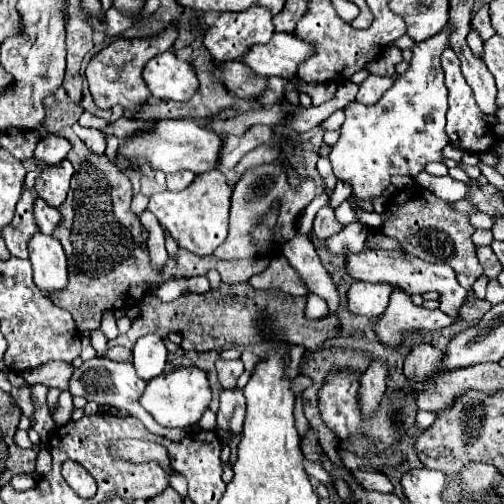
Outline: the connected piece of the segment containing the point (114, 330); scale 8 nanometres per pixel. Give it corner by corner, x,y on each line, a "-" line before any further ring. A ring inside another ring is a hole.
107,311
107,314
102,316
100,329
103,330
103,333
108,340
112,340
115,336
118,336
119,332
113,312

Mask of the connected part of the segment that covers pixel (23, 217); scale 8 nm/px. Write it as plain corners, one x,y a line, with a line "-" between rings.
25,190
21,200
17,202
17,210
13,220
1,230
1,236
11,252
11,256
17,258
29,258
27,252
27,238
31,238
31,234
39,232
31,214
31,202
35,200
35,192
33,190

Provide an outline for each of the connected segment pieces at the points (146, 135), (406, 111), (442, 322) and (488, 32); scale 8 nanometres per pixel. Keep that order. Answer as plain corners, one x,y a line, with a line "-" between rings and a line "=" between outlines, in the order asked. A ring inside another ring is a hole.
169,118
169,120
161,120
153,130
141,132
141,134
129,138
125,144
121,144
117,168
119,170
137,168
137,164
131,162
129,158
147,156
153,170
159,168
165,174
173,174
179,170
191,170
195,174
201,174
201,172
209,172
209,170
217,168
221,148
223,148
223,140
215,132
197,126
189,118
-
123,154
127,154
127,156
123,156
=
449,26
433,38
417,42
411,48
413,58
409,70
395,80
375,106
349,102
343,108
345,122
337,144
329,152
329,160
337,180
349,182
357,198
371,202
389,186
391,176
413,178
423,172
427,162
441,162
443,148
447,146
447,88
443,84
443,72
439,70
439,54
443,46
449,46
447,34
451,34
=
397,290
391,294
389,310
383,314
381,322
373,326
379,340
391,348
399,346
405,332
413,330
439,330
449,324
453,324
455,318
447,316
441,310
427,310
421,306
415,306
411,302
409,294
403,294
403,290
=
487,4
481,6
481,8
473,14
473,26
479,30
479,34
481,34
483,40
489,40
489,38
495,34
495,30
493,30
493,26
491,26
491,20
489,20
489,6
487,6

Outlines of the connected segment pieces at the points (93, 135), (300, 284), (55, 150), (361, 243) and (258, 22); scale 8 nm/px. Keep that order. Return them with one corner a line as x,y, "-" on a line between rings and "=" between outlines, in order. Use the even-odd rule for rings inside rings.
73,124
73,132
87,144
87,148
93,152
93,154
103,154
105,152
105,138
99,130
93,130
93,128
83,128
79,124
=
273,258
261,274
251,278
251,284
257,286
257,290
281,288
283,292
291,296
307,296
309,292
301,276
287,262
287,258
=
47,134
45,138
41,138
39,146
35,148
35,158
47,164
59,164
69,150
71,150
71,142
67,142
67,138
57,134
=
353,222
353,224
347,224
341,232
329,236
325,240
325,248
327,252
331,254
341,254
341,256
347,256
347,254
357,254
365,248
365,240
367,240
367,226
359,224
359,222
=
251,6
249,10
243,10
243,12
223,12
213,26
205,28
203,44
217,62
239,60
253,44
269,42
273,32
275,28
271,26
271,12
263,6

